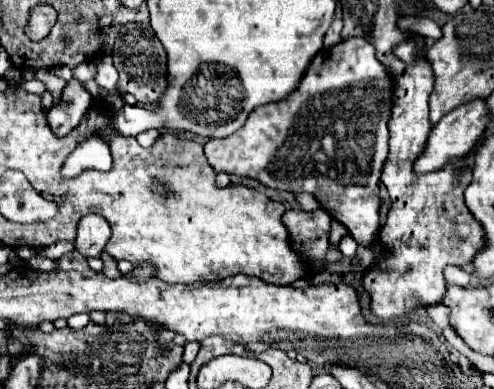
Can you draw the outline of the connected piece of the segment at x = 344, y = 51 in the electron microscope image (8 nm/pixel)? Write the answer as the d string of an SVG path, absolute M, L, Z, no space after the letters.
M362 36L346 38L332 48L320 50L312 58L304 78L288 98L254 108L248 114L246 124L232 136L208 138L204 152L216 172L226 170L250 176L276 190L310 192L334 220L348 228L350 236L358 244L370 244L374 254L378 254L378 182L382 166L388 158L388 120L392 114L392 100L394 78L386 66L378 62L374 44Z

